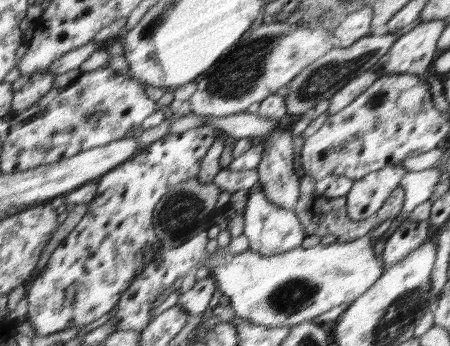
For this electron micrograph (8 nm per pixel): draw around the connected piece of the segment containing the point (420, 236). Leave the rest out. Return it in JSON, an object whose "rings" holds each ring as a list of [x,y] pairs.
{"rings":[[[428,221],[403,222],[391,237],[387,238],[385,248],[381,253],[385,268],[389,268],[405,256],[415,251],[427,239],[430,226]]]}

